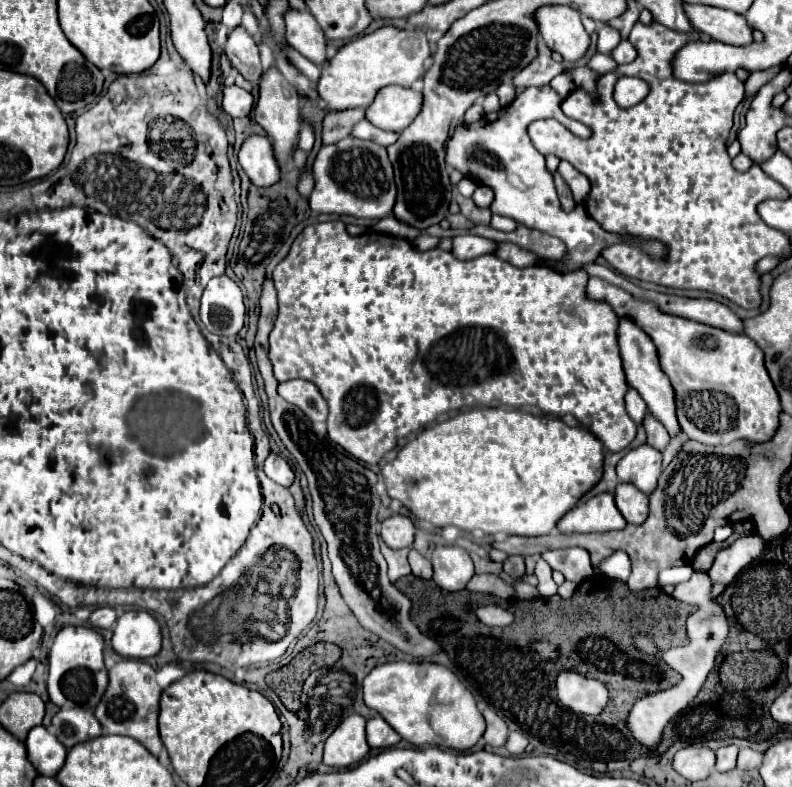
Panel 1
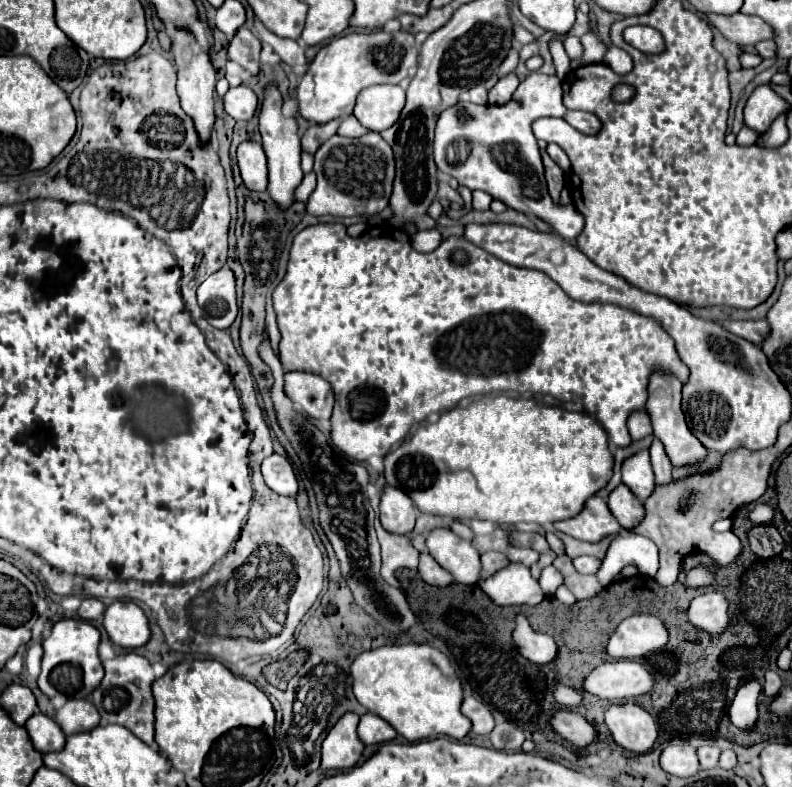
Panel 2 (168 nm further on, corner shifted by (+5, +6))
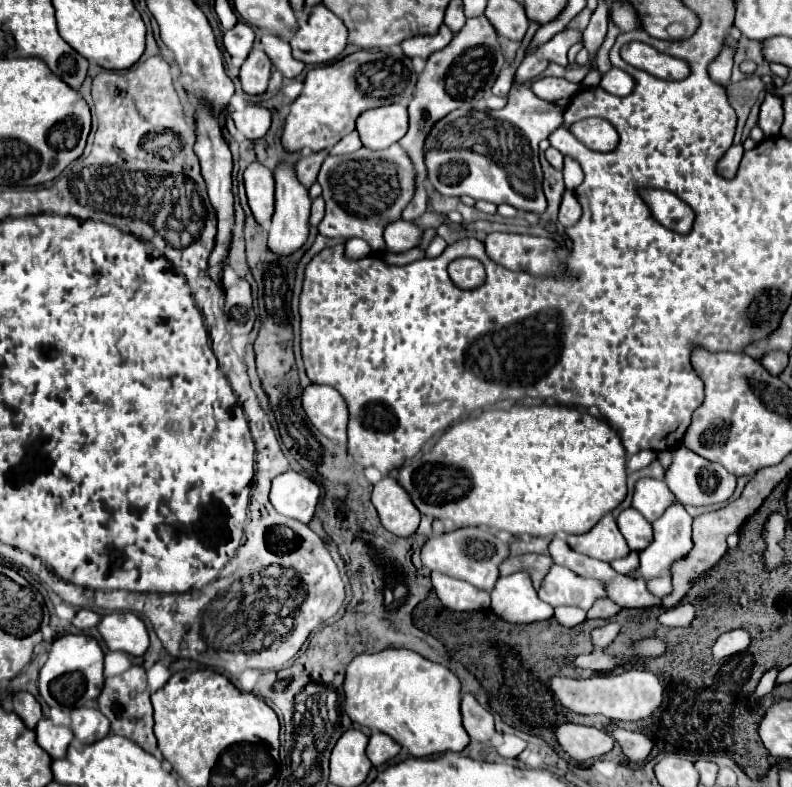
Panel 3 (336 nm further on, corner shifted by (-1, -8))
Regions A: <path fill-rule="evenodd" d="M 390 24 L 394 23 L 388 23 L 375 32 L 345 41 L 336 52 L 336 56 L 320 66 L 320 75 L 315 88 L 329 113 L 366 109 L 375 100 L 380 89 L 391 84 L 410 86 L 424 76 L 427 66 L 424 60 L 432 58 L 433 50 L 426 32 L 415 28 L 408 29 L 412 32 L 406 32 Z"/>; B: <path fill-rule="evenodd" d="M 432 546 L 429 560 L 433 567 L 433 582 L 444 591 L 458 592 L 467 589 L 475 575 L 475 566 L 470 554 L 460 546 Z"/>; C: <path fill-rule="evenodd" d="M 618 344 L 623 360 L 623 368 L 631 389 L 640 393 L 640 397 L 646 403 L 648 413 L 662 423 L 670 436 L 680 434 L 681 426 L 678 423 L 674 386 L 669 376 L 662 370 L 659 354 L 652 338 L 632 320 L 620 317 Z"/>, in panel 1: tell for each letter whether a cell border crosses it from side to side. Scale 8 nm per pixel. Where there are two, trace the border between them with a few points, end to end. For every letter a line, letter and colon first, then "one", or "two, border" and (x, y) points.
A: one
B: one
C: one

